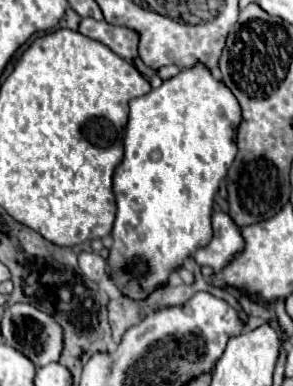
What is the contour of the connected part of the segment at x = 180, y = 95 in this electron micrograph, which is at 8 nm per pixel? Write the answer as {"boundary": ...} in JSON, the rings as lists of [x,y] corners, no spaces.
{"boundary":[[[205,65],[185,69],[177,77],[165,81],[159,89],[151,89],[147,95],[129,101],[129,109],[131,111],[129,111],[129,123],[127,123],[127,133],[125,133],[125,157],[113,173],[113,193],[115,193],[115,199],[117,199],[117,219],[115,219],[115,225],[113,225],[113,231],[111,231],[113,245],[109,247],[111,251],[109,251],[109,257],[107,257],[107,265],[109,265],[109,275],[113,277],[119,293],[139,303],[139,301],[147,299],[157,287],[165,287],[169,283],[171,273],[179,271],[183,267],[185,259],[191,257],[199,247],[205,247],[209,243],[209,239],[213,237],[213,229],[211,229],[213,201],[215,201],[215,193],[219,189],[219,183],[227,175],[227,169],[233,163],[235,153],[237,153],[235,129],[241,123],[241,109],[239,109],[239,103],[237,103],[235,95],[219,79],[215,79]]]}

